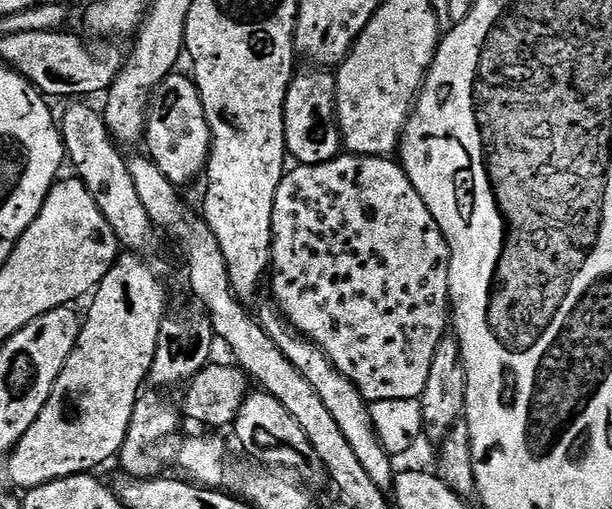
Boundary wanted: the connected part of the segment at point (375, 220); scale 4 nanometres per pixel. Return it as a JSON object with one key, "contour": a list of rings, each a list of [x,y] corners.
{"contour":[[[341,154],[330,162],[321,164],[301,164],[285,171],[274,198],[274,215],[271,218],[272,248],[270,277],[272,276],[272,296],[281,316],[301,332],[308,340],[313,340],[325,354],[328,361],[338,368],[343,376],[354,384],[364,399],[378,402],[395,400],[419,400],[426,390],[426,378],[434,363],[434,349],[450,328],[450,305],[448,302],[448,243],[434,222],[434,214],[422,202],[418,190],[395,159],[387,156],[353,156]]]}

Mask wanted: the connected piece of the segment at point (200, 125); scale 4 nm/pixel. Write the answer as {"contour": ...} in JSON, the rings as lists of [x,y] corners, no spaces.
{"contour":[[[173,74],[164,79],[156,86],[152,92],[152,102],[148,106],[148,126],[146,129],[146,148],[147,155],[152,157],[152,161],[170,178],[170,182],[177,186],[185,186],[196,175],[203,173],[208,166],[208,153],[212,151],[212,135],[208,129],[208,123],[202,110],[200,95],[196,89],[195,80],[187,75]]]}

